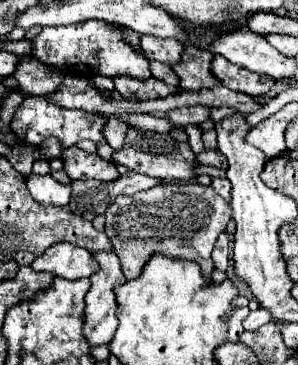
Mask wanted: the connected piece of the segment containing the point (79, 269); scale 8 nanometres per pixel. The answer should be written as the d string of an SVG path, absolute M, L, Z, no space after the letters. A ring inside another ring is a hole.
M61 243L49 247L49 251L35 259L31 267L35 271L49 271L63 279L81 279L91 277L97 271L97 261L89 251L73 247L71 243Z

